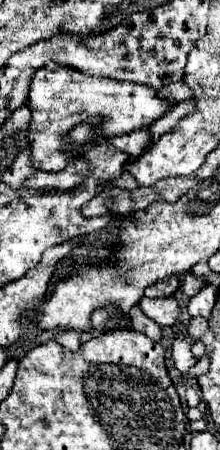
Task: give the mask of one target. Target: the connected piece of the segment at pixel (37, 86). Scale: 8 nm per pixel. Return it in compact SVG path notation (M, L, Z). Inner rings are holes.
M50 62L44 68L34 72L30 88L28 88L26 106L32 112L32 118L28 124L32 166L44 172L60 172L72 160L72 154L60 152L60 146L68 130L76 126L78 122L84 122L100 114L104 116L104 122L100 128L96 128L96 132L104 136L120 136L120 134L138 130L144 124L156 122L172 108L168 100L158 98L156 90L152 90L150 86L140 86L134 82L120 82L112 78L86 76L78 70L60 66L56 62Z

